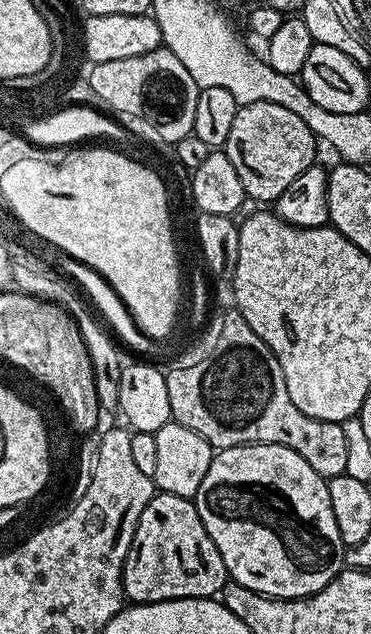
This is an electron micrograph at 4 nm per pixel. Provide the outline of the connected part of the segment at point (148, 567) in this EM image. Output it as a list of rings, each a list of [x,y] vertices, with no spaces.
[[[154,492],[151,503],[143,507],[121,582],[125,596],[134,605],[178,601],[184,597],[216,598],[227,580],[223,555],[211,543],[196,504],[188,497]]]

